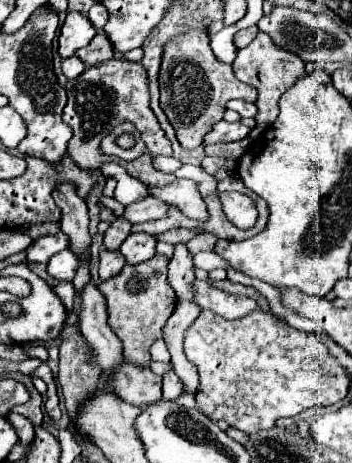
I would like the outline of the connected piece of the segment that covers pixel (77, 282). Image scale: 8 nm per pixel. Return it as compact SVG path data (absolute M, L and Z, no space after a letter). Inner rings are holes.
M84 261L80 264L76 276L73 280L73 285L76 290L81 291L82 288L88 283L90 280L88 262Z

